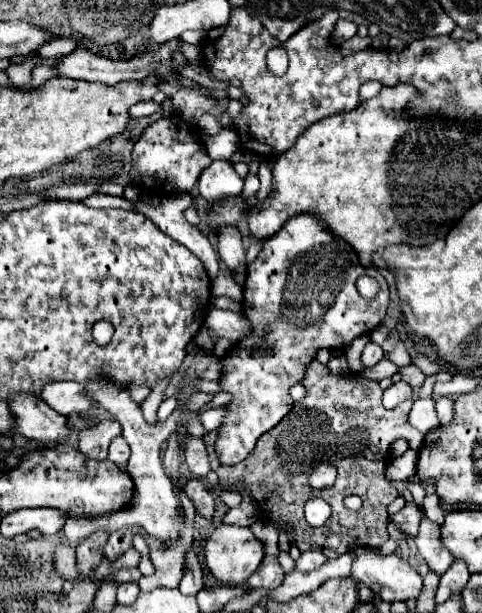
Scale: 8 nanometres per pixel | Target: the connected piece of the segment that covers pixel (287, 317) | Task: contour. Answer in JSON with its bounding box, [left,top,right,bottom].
[215,214,387,464]

